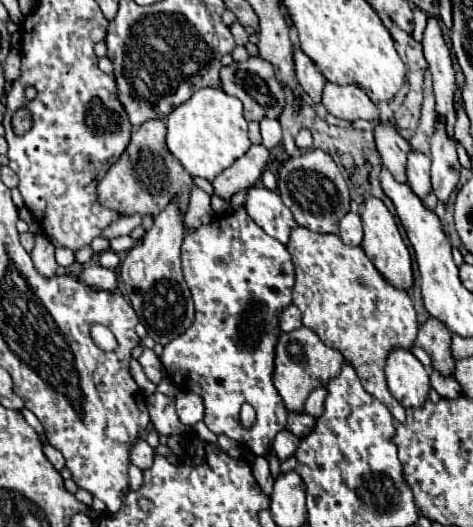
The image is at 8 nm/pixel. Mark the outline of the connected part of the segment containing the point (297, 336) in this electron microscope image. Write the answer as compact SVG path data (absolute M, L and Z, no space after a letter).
M299 327L299 331L291 331L291 333L281 333L279 343L277 343L277 353L275 353L273 383L281 395L287 411L303 413L303 405L305 405L305 399L309 397L309 393L317 387L325 387L331 379L335 379L341 373L343 363L345 363L345 357L339 351L327 347L307 327Z

